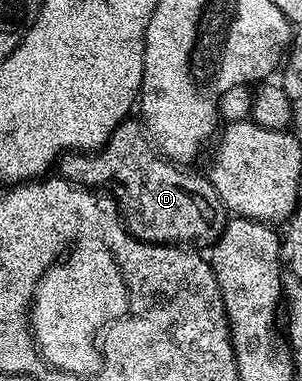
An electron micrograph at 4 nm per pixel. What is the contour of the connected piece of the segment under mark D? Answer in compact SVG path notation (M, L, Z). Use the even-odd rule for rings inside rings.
M124 121L107 139L107 144L90 153L64 153L57 160L62 178L88 189L108 187L115 194L118 214L127 232L142 243L164 245L210 245L223 232L229 215L217 192L208 190L207 215L191 190L195 179L190 170L163 158L147 138L142 122Z

